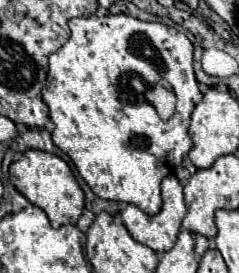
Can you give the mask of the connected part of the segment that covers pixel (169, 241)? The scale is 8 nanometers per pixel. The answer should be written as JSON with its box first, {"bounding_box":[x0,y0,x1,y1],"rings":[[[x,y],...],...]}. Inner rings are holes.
{"bounding_box":[121,176,185,252],"rings":[[[167,176],[167,178],[163,178],[163,182],[161,182],[161,198],[163,198],[163,208],[161,208],[159,214],[155,214],[155,216],[149,216],[149,214],[141,212],[141,210],[139,210],[137,206],[133,206],[133,204],[125,204],[123,210],[121,210],[121,220],[123,220],[125,228],[129,230],[129,234],[131,234],[137,242],[149,246],[149,248],[155,250],[155,252],[165,252],[165,250],[171,250],[171,248],[173,248],[175,238],[177,238],[177,232],[179,232],[179,228],[181,228],[181,220],[183,220],[183,216],[185,216],[183,186],[181,186],[181,182],[179,182],[177,176]]]}

